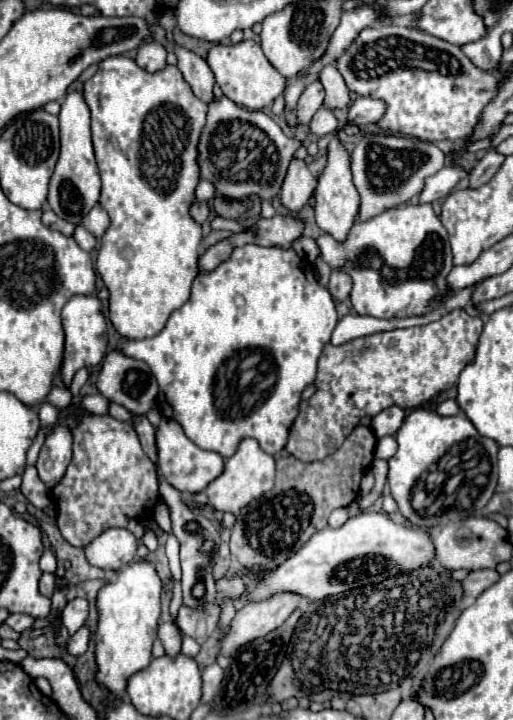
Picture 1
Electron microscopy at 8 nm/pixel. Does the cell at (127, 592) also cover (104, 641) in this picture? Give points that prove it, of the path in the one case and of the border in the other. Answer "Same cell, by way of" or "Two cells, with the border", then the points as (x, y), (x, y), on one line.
Same cell, by way of (128, 621)

